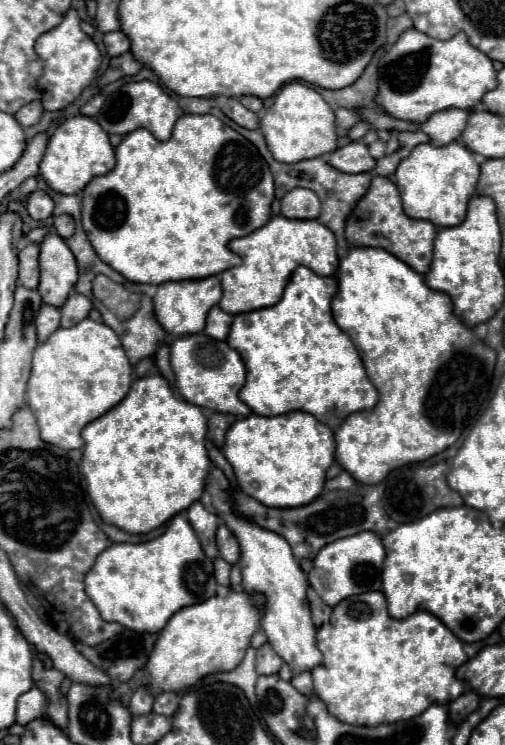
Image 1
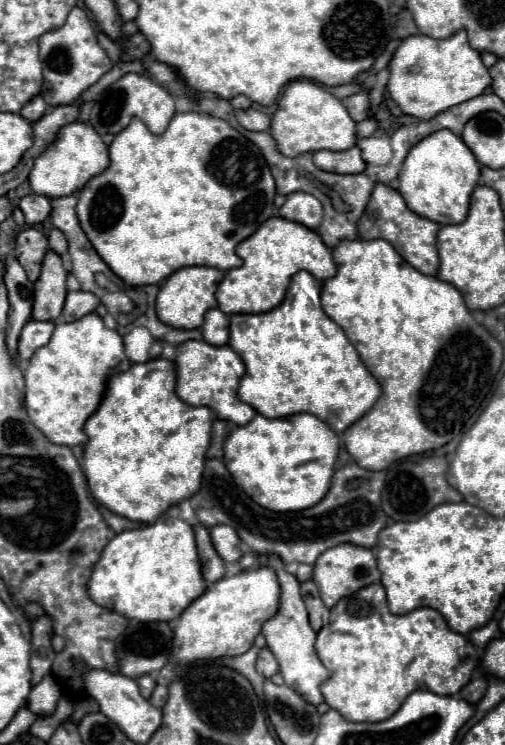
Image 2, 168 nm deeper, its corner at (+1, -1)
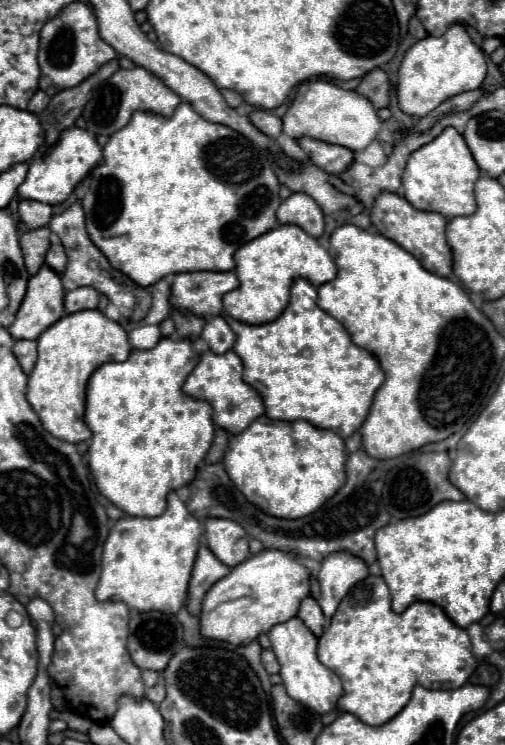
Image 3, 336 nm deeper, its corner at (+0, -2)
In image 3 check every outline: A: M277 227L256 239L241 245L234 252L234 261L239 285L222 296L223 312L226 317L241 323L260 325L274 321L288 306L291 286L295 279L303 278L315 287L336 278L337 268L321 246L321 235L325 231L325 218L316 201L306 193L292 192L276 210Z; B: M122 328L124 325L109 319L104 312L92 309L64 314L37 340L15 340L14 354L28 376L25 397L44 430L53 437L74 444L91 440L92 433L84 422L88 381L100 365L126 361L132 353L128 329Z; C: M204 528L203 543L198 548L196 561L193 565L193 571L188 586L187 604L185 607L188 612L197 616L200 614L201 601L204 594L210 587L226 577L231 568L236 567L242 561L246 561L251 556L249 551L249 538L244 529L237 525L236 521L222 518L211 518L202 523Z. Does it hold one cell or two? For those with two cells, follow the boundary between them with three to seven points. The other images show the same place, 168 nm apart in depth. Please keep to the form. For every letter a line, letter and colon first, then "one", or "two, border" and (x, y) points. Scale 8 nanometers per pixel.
A: two, border (278, 223), (297, 224), (305, 232), (319, 239)
B: two, border (37, 340), (36, 360), (28, 374)
C: two, border (203, 541), (214, 555), (230, 568)

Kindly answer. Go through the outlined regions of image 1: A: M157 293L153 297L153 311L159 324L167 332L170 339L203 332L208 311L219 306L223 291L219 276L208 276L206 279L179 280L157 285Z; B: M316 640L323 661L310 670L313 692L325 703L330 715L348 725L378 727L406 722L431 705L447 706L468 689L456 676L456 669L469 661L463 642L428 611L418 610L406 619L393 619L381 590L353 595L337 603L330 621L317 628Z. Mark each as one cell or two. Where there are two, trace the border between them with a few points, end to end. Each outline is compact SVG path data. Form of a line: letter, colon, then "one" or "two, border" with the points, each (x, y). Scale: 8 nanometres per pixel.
A: one
B: one

